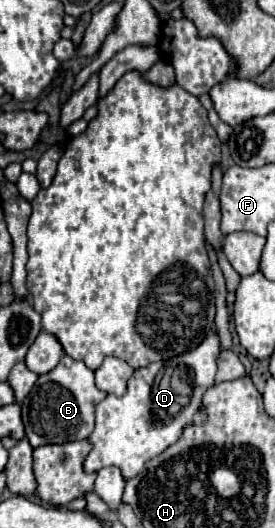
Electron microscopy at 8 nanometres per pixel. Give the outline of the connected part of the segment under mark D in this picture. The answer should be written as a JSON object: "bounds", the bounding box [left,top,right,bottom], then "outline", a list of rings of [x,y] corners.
{"bounds":[85,332,219,480],"outline":[[[213,332],[191,352],[135,370],[123,396],[109,394],[97,404],[95,430],[89,436],[93,450],[85,460],[85,470],[97,472],[105,466],[119,466],[129,480],[141,472],[147,460],[175,444],[187,424],[205,424],[203,394],[215,384],[219,352],[219,336]]]}

